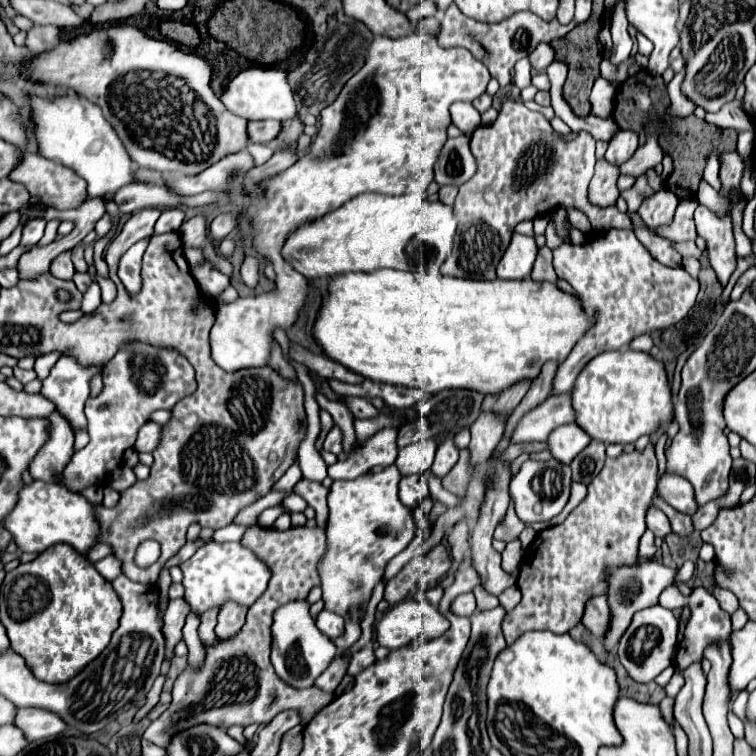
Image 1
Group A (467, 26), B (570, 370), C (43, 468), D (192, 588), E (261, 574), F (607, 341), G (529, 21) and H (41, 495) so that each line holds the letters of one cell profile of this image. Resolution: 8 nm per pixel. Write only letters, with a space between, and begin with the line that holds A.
A G
B F
C
D E
H

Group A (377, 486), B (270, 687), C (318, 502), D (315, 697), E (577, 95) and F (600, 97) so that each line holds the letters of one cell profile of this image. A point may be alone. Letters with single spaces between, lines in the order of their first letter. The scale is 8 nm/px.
A
B D
C
E
F

